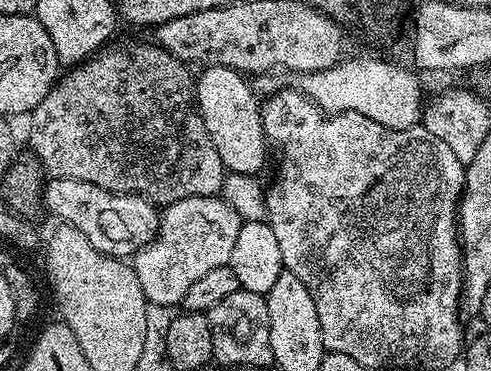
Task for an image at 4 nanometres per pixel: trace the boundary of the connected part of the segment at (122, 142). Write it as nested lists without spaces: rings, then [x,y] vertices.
[[[156,42],[116,43],[89,56],[84,63],[76,64],[72,69],[66,70],[69,72],[66,75],[64,72],[58,78],[47,93],[47,97],[43,97],[43,101],[39,101],[37,108],[28,116],[30,143],[28,146],[41,162],[44,174],[55,179],[87,181],[91,185],[99,185],[99,189],[118,191],[120,195],[141,195],[144,199],[150,199],[154,205],[168,205],[183,197],[220,196],[227,172],[219,153],[215,153],[215,145],[211,145],[207,125],[203,125],[203,117],[197,112],[195,79],[192,74],[189,76],[190,68],[171,53],[167,53],[167,49],[163,49]]]

